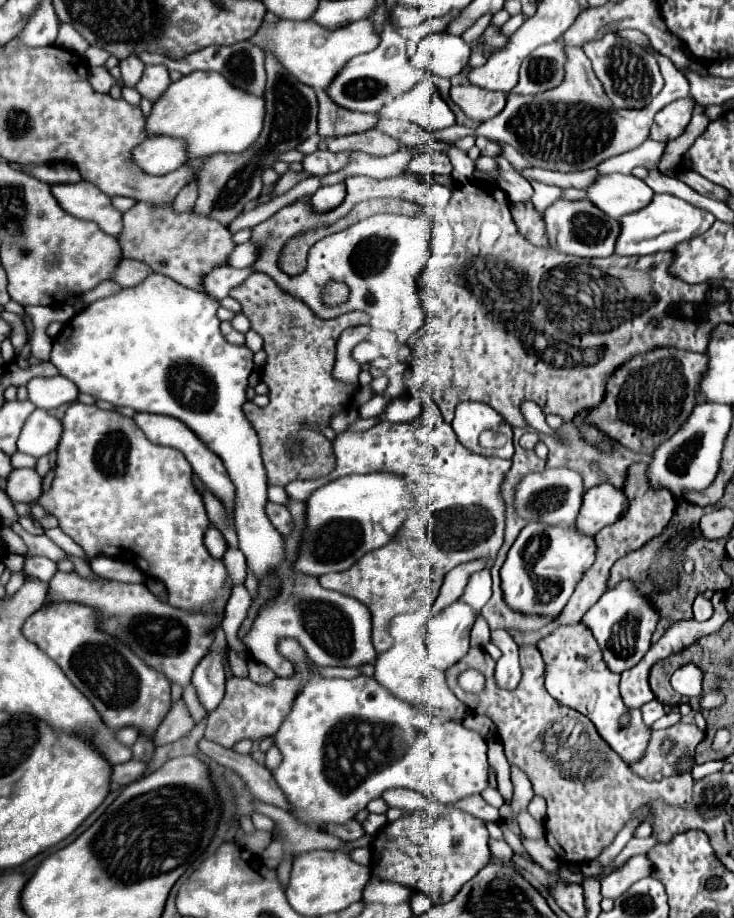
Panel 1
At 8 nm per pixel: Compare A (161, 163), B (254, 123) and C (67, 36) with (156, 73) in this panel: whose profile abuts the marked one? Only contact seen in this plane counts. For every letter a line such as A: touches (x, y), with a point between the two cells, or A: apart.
A: apart
B: touches (162, 93)
C: apart

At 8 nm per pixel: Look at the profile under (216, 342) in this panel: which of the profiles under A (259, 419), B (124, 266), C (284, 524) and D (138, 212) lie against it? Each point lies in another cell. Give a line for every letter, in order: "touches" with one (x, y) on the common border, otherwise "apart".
A: touches (258, 440)
B: touches (137, 283)
C: touches (270, 520)
D: touches (178, 282)

